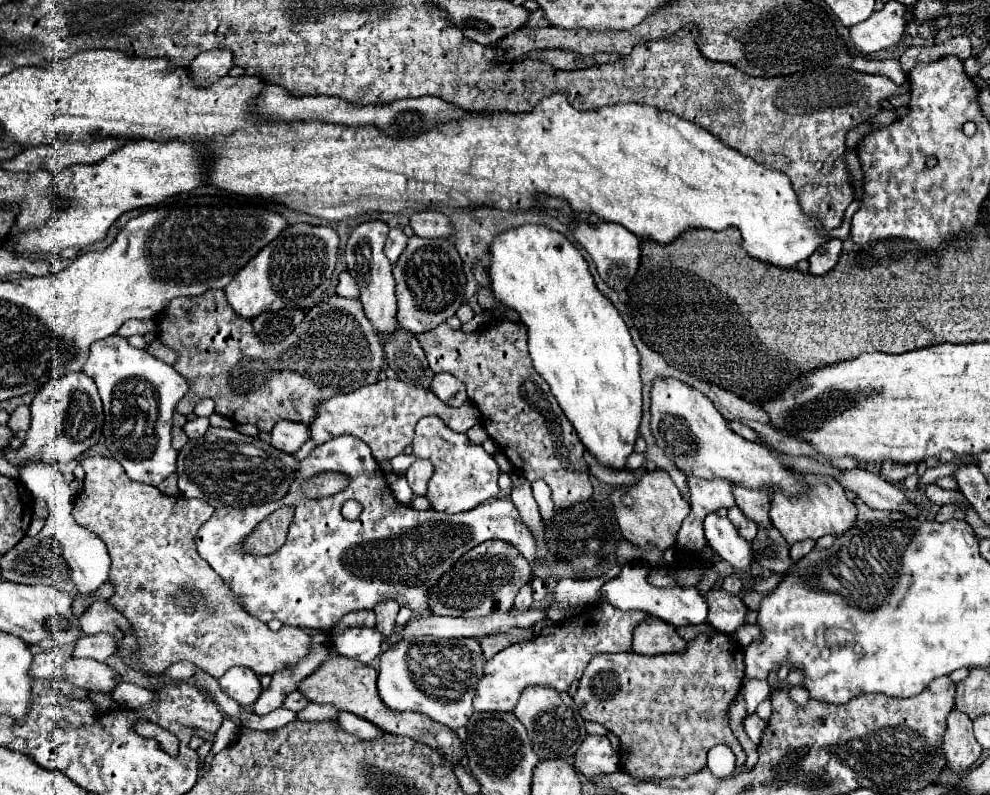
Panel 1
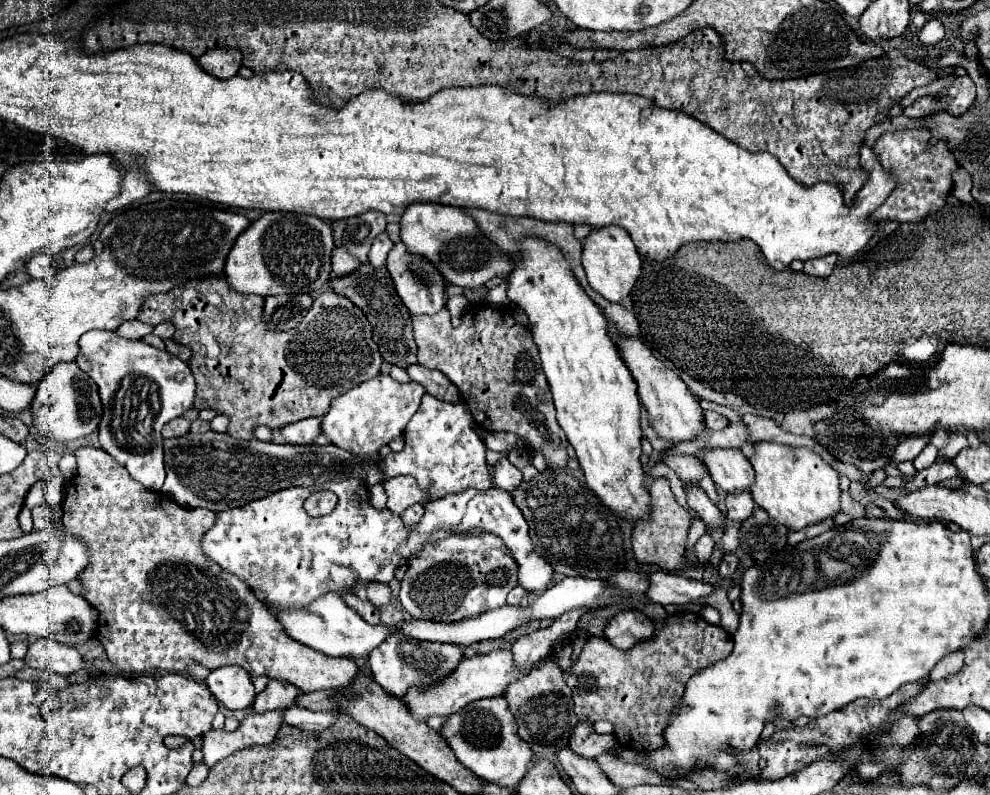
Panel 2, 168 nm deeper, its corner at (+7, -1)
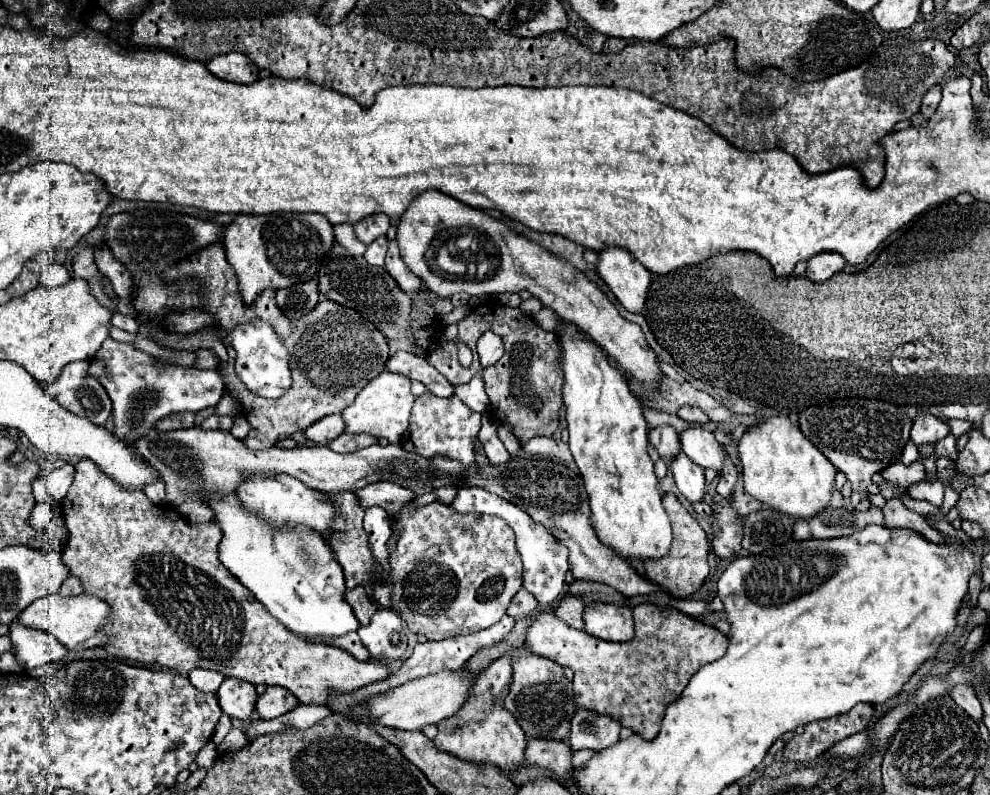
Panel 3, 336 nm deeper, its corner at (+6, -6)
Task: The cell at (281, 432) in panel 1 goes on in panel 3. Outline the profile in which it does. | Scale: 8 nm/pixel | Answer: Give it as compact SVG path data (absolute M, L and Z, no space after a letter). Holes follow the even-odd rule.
M331 414L325 416L321 420L317 420L317 424L311 424L305 430L305 436L317 444L329 444L331 440L335 440L339 434L345 432L345 420L341 414Z

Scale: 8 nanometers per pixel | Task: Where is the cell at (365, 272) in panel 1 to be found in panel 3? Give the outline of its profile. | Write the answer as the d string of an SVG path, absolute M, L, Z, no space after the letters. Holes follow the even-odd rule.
M371 214L363 220L359 220L355 226L355 232L357 232L357 238L365 244L371 244L375 238L387 234L389 230L389 216L385 214Z

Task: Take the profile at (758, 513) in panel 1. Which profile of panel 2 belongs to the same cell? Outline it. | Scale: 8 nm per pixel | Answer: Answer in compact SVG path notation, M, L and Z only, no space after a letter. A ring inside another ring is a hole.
M704 449L702 463L706 463L712 481L724 493L742 493L754 485L754 469L750 461L736 449Z

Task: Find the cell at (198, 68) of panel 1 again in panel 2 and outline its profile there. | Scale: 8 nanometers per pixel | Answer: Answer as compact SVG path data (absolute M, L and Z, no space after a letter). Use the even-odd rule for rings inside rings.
M210 49L198 57L198 65L216 79L230 79L242 65L242 55L236 49Z

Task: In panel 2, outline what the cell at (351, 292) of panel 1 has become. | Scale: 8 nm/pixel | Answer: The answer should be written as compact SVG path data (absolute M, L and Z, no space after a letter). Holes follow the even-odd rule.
M344 247L334 249L332 253L332 275L334 277L346 277L350 273L354 273L358 269L360 263L356 263L356 259L352 259L352 255L348 255L348 251L344 251Z

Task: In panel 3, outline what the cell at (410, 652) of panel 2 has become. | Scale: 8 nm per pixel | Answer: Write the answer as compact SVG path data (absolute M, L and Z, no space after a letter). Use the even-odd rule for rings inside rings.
M377 610L367 626L359 628L359 638L371 652L373 660L391 662L407 650L407 636L403 632L403 620L393 610Z

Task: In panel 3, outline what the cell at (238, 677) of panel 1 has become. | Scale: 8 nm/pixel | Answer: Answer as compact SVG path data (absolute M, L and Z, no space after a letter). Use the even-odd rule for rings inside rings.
M225 678L223 684L219 686L217 700L219 700L221 710L229 718L247 720L251 716L251 712L255 710L257 692L255 692L255 686L249 684L249 682L245 682L245 680Z

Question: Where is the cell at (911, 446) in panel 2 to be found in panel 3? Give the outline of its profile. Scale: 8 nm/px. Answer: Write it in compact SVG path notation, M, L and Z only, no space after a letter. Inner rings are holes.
M917 414L913 428L911 428L911 440L919 446L919 444L935 444L939 440L943 440L947 434L951 432L949 424L933 414Z

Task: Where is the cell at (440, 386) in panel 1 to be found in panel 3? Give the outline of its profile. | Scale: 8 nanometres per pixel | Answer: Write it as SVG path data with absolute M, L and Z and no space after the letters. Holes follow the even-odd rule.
M399 350L395 352L385 368L389 372L397 372L397 374L403 374L403 376L409 376L411 380L419 380L423 382L429 392L441 396L441 398L449 398L453 396L453 386L449 384L449 380L445 376L441 376L427 360L419 358L419 356L413 356L411 352L405 352L405 350Z

